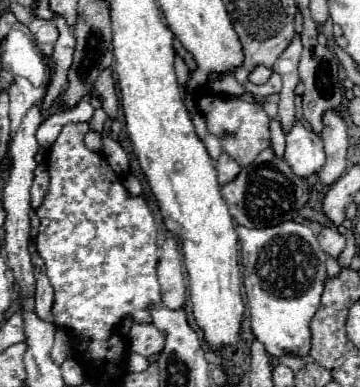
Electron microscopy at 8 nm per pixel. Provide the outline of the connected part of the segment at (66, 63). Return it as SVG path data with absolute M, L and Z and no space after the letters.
M56 16L56 26L58 26L58 40L54 44L54 74L46 92L46 98L42 102L42 108L48 110L52 106L52 102L62 94L62 86L66 86L66 74L72 66L72 56L74 56L74 46L76 46L76 38L72 28L66 24L66 20L62 16Z

